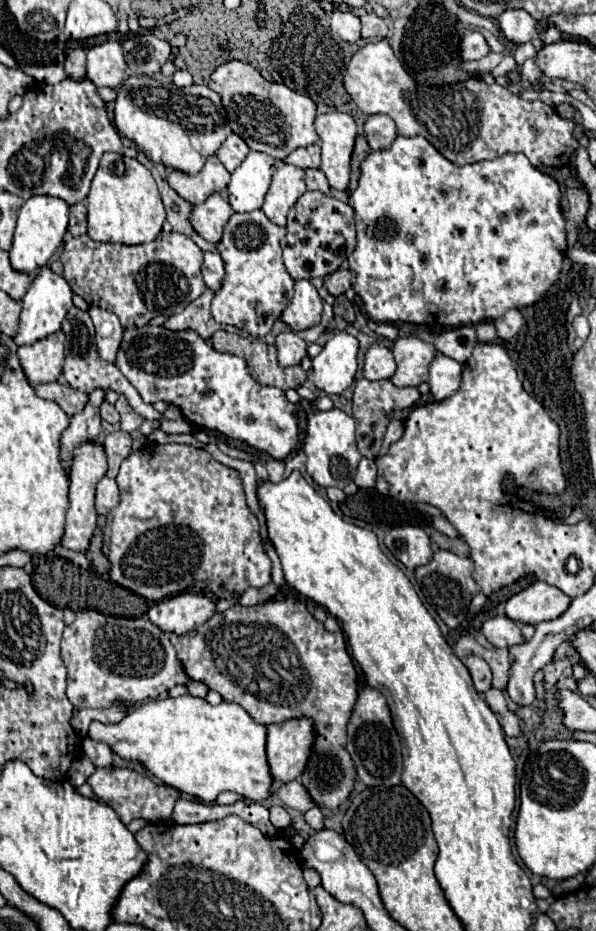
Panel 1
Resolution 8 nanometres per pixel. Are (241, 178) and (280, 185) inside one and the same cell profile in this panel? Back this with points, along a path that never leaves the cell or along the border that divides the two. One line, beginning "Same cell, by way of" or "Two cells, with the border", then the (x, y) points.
Two cells, with the border (261, 209), (279, 162)

